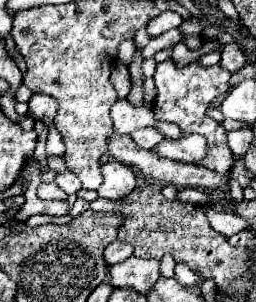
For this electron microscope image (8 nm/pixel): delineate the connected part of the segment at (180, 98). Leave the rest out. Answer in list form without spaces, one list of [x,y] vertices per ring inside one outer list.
[[[166,59],[166,61],[158,63],[156,73],[154,73],[154,81],[156,81],[154,113],[156,113],[156,119],[176,123],[182,129],[184,135],[192,135],[192,133],[204,135],[206,141],[208,141],[208,155],[200,165],[204,165],[208,169],[214,169],[218,173],[228,173],[230,171],[234,155],[232,155],[232,151],[228,147],[228,141],[226,141],[226,129],[222,127],[222,123],[210,119],[206,115],[206,109],[218,95],[228,91],[228,79],[230,79],[230,73],[220,69],[220,65],[200,67],[198,61],[178,69],[170,59]]]

